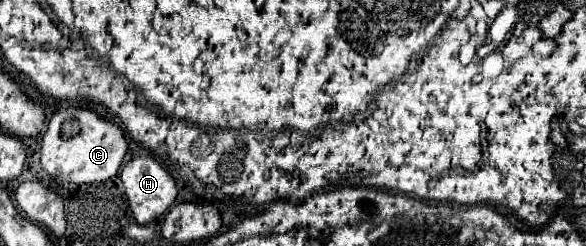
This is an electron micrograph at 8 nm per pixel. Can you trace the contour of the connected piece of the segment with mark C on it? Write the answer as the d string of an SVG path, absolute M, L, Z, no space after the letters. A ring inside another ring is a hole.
M67 107L59 109L41 139L41 165L45 171L69 183L101 183L117 175L123 157L127 153L127 139L125 131L115 123L109 123L105 117L95 113L93 109L85 107ZM49 155L49 165L47 165ZM65 157L65 161L63 161Z

